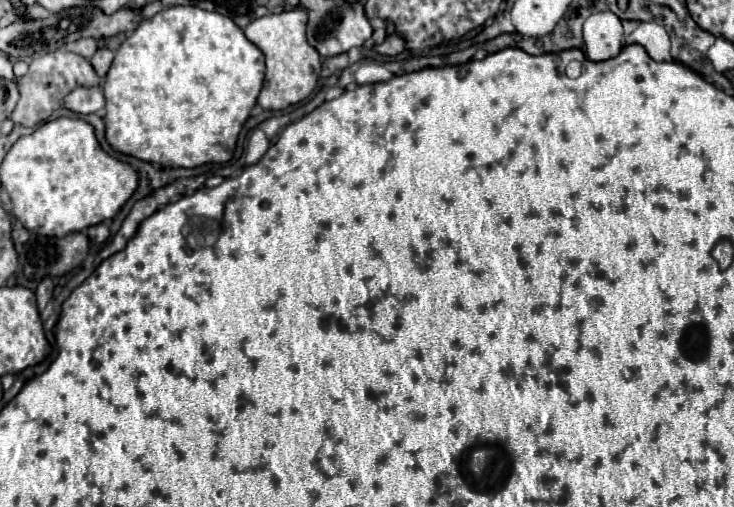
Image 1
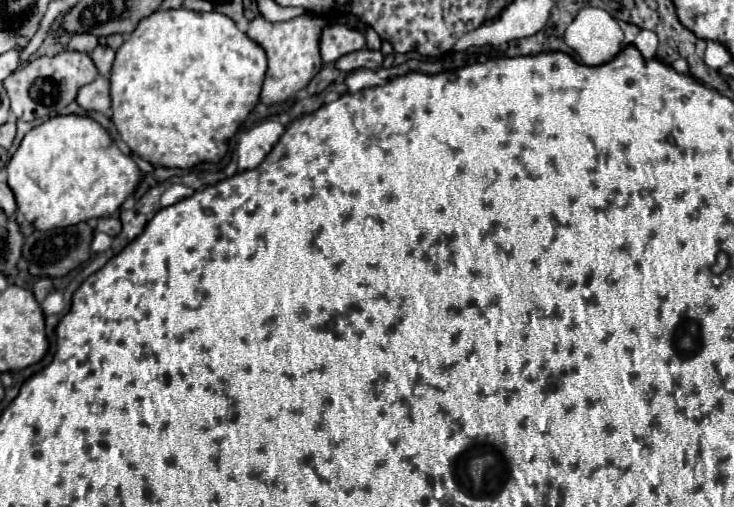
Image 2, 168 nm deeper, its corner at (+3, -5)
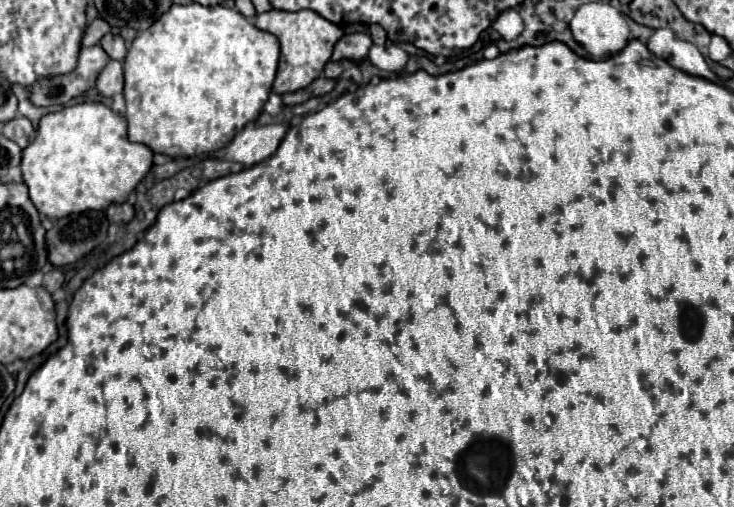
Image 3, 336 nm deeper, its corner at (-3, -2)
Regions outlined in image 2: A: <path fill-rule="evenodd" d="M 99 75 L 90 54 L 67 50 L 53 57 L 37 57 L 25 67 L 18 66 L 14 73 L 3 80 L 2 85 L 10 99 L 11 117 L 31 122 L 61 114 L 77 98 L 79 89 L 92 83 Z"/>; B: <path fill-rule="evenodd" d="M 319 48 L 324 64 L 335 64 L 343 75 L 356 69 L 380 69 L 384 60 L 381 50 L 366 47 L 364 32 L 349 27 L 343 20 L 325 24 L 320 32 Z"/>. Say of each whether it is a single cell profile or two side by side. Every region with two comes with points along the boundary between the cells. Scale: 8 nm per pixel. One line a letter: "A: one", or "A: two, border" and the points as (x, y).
A: one
B: two, border (365, 47), (352, 50), (333, 63)

